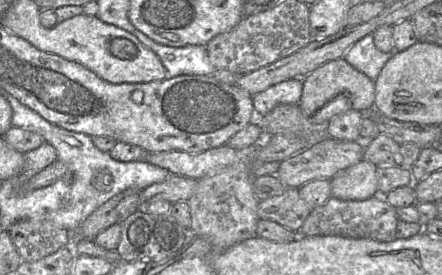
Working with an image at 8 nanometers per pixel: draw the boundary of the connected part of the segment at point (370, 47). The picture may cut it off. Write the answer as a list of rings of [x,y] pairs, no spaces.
[[[368,34],[354,43],[345,52],[343,58],[375,82],[392,55],[392,52],[378,50],[374,44],[373,35]]]

